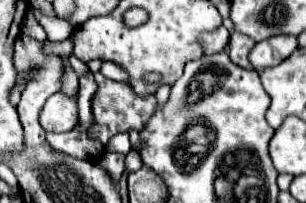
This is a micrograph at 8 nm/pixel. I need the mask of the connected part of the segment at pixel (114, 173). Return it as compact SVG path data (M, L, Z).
M105 151L103 153L103 159L99 159L99 165L101 167L107 167L109 173L111 173L111 177L119 179L121 173L123 173L124 160L125 155L121 155L121 153Z

